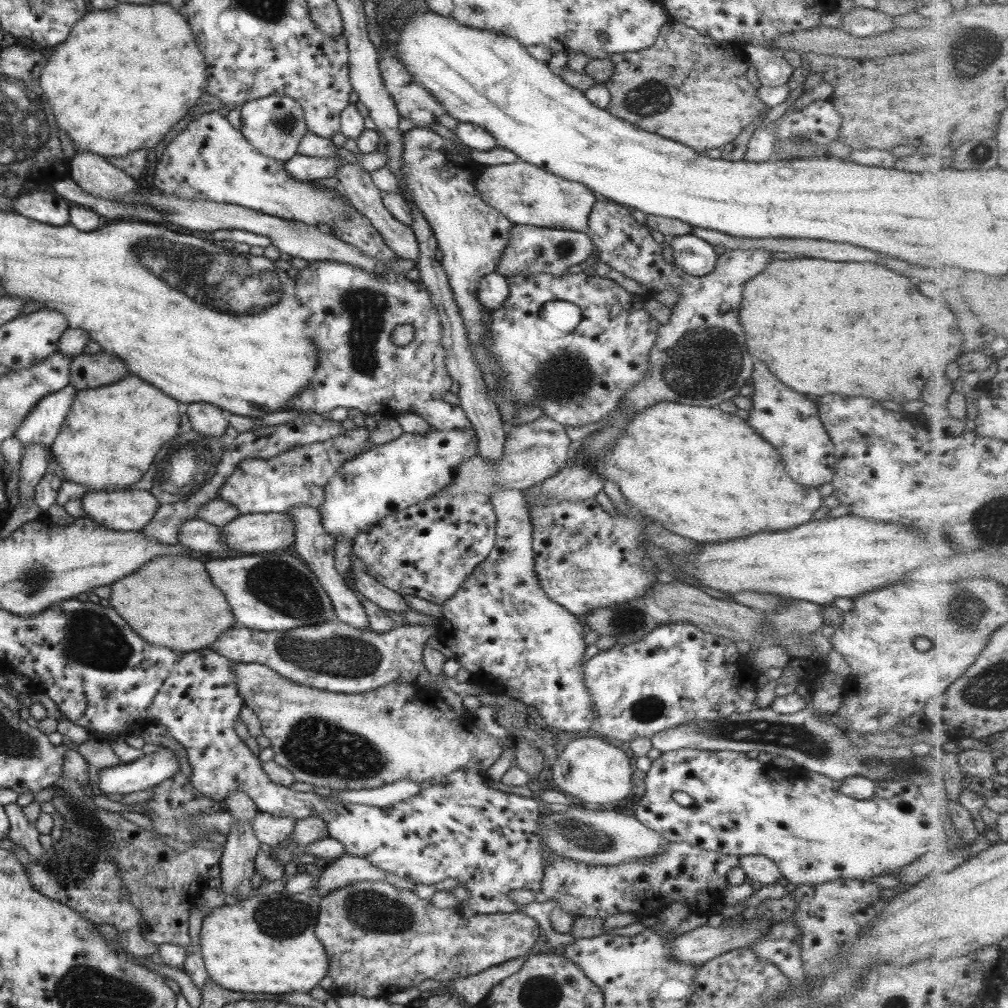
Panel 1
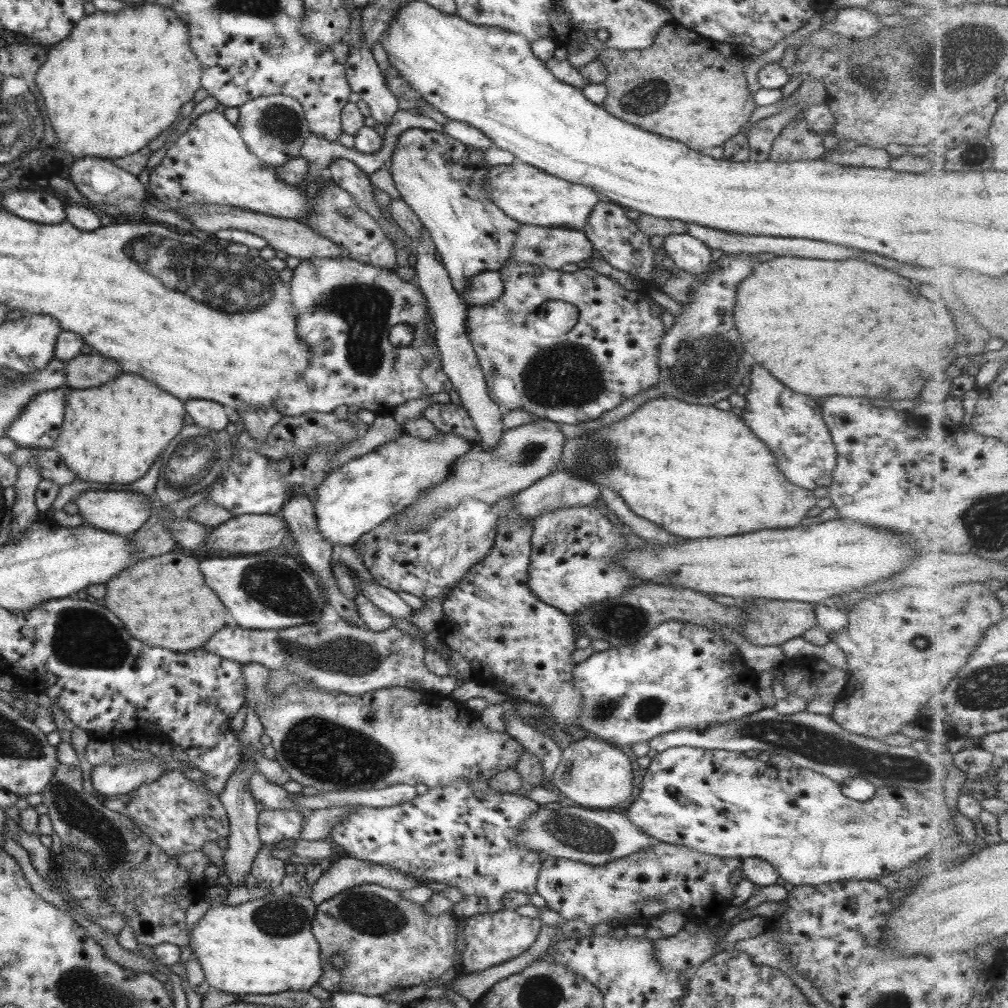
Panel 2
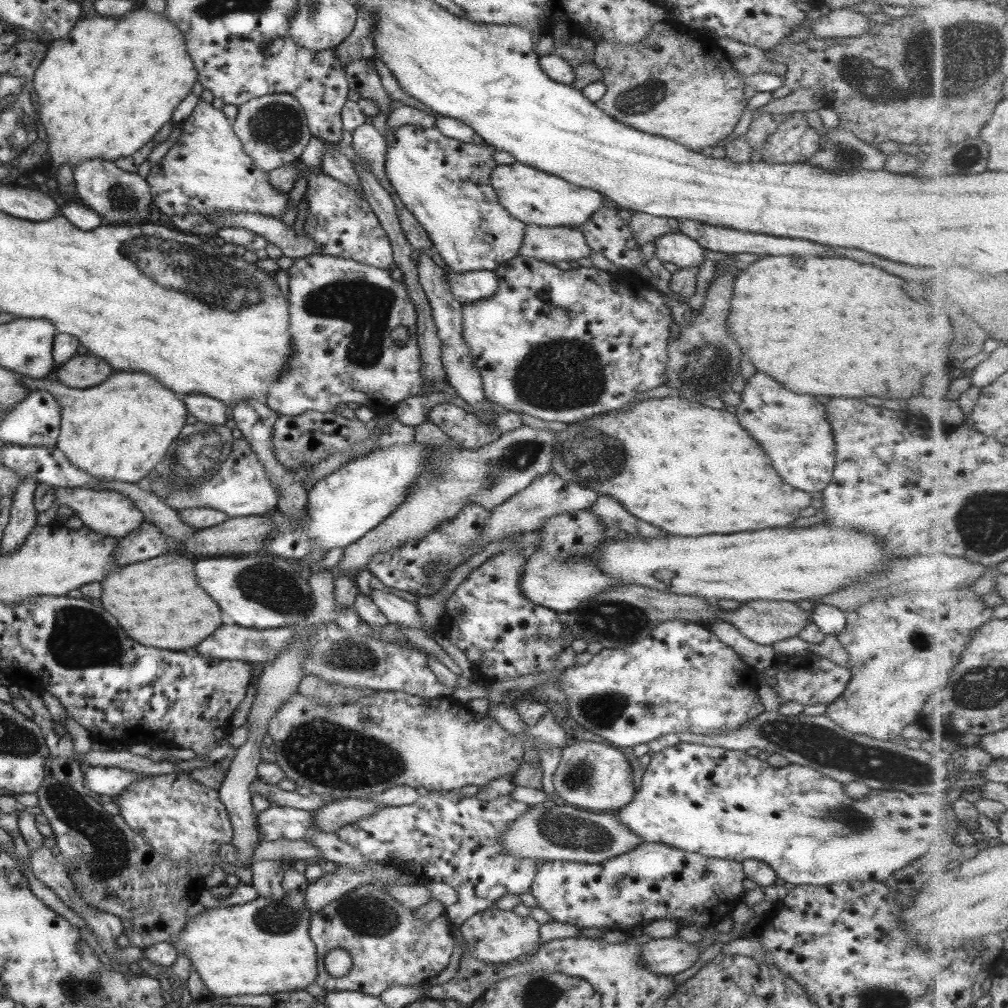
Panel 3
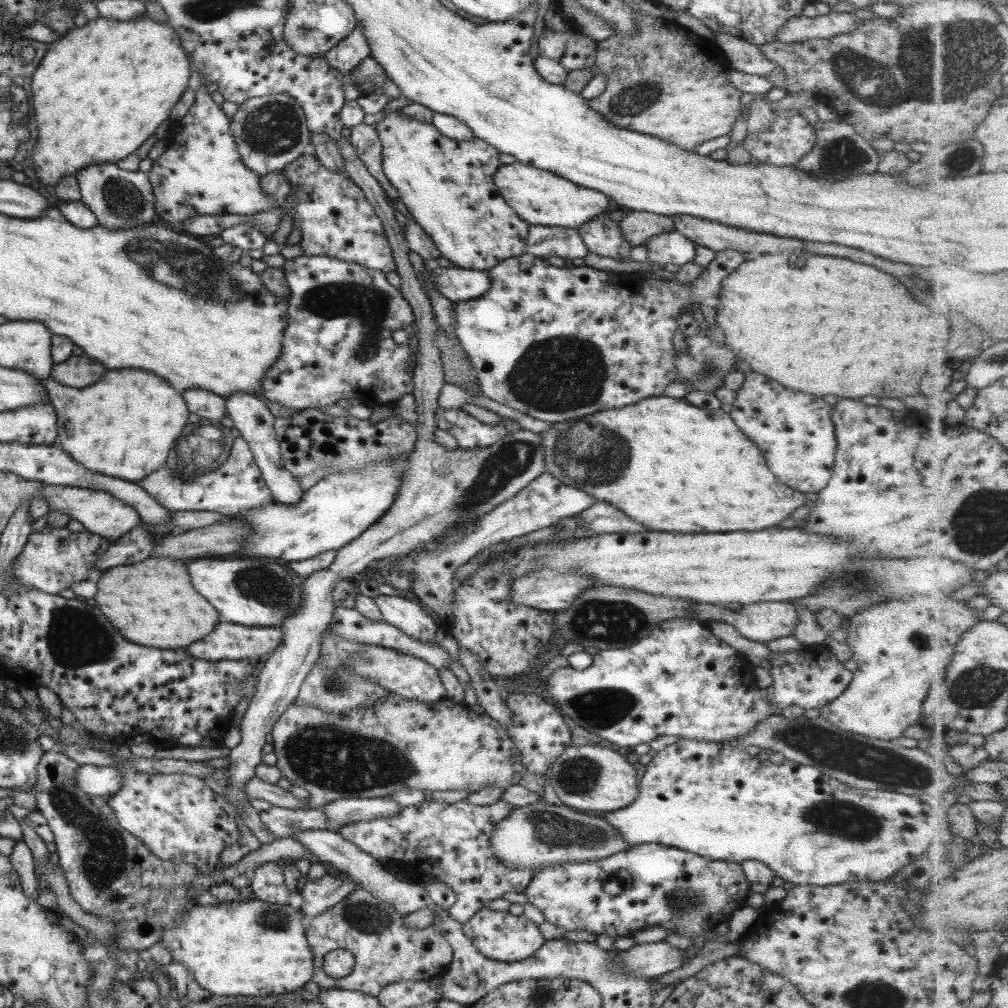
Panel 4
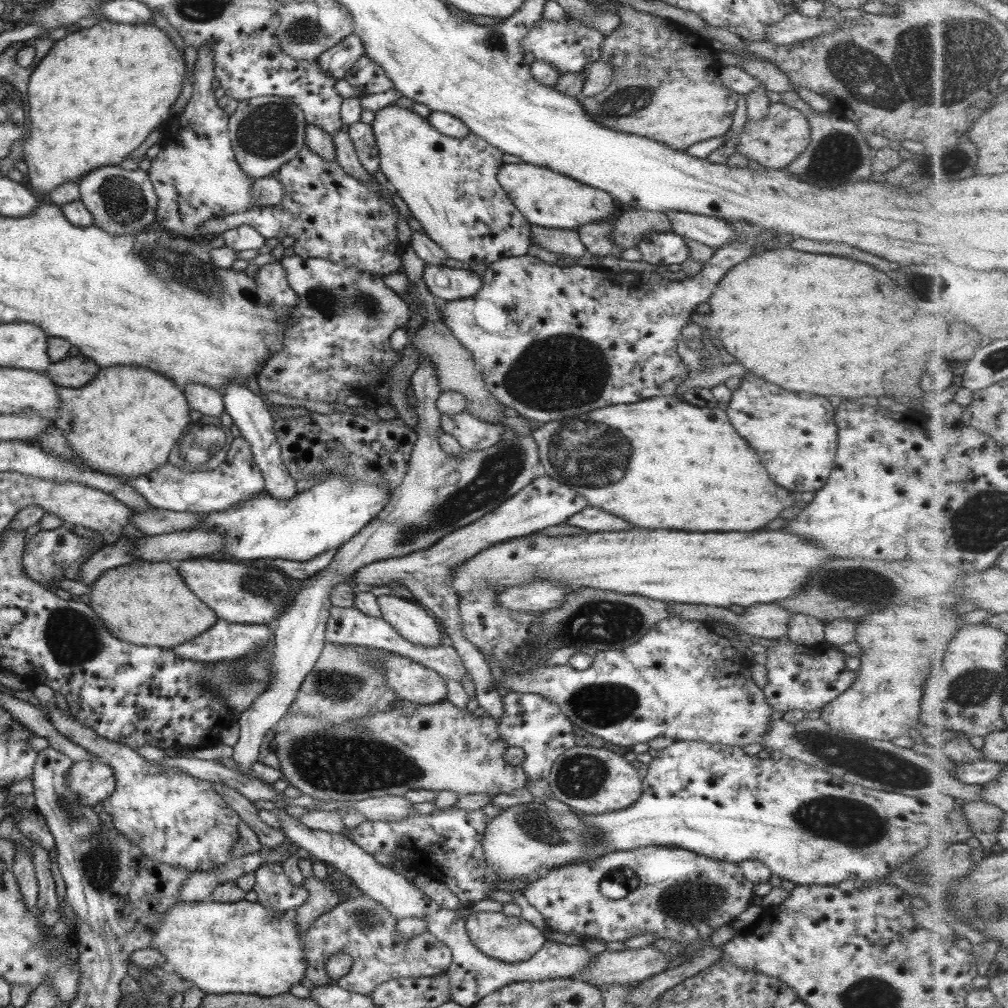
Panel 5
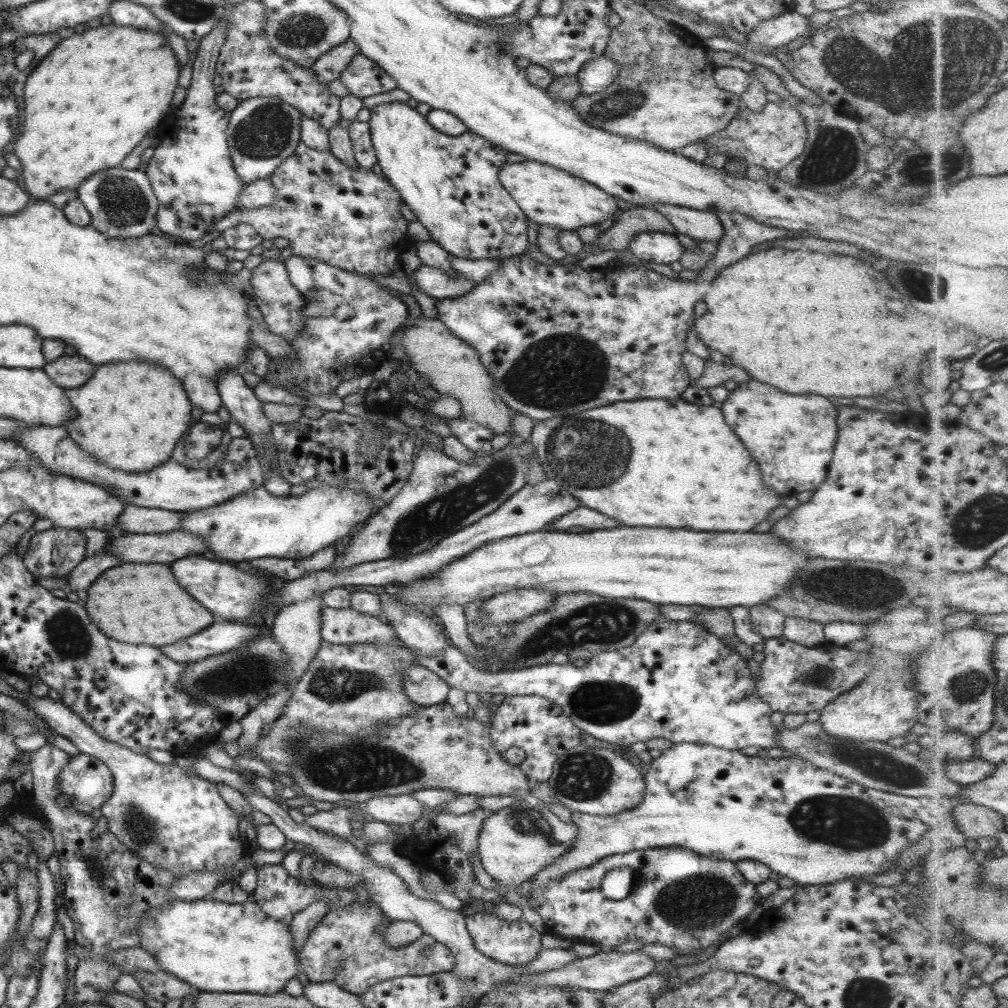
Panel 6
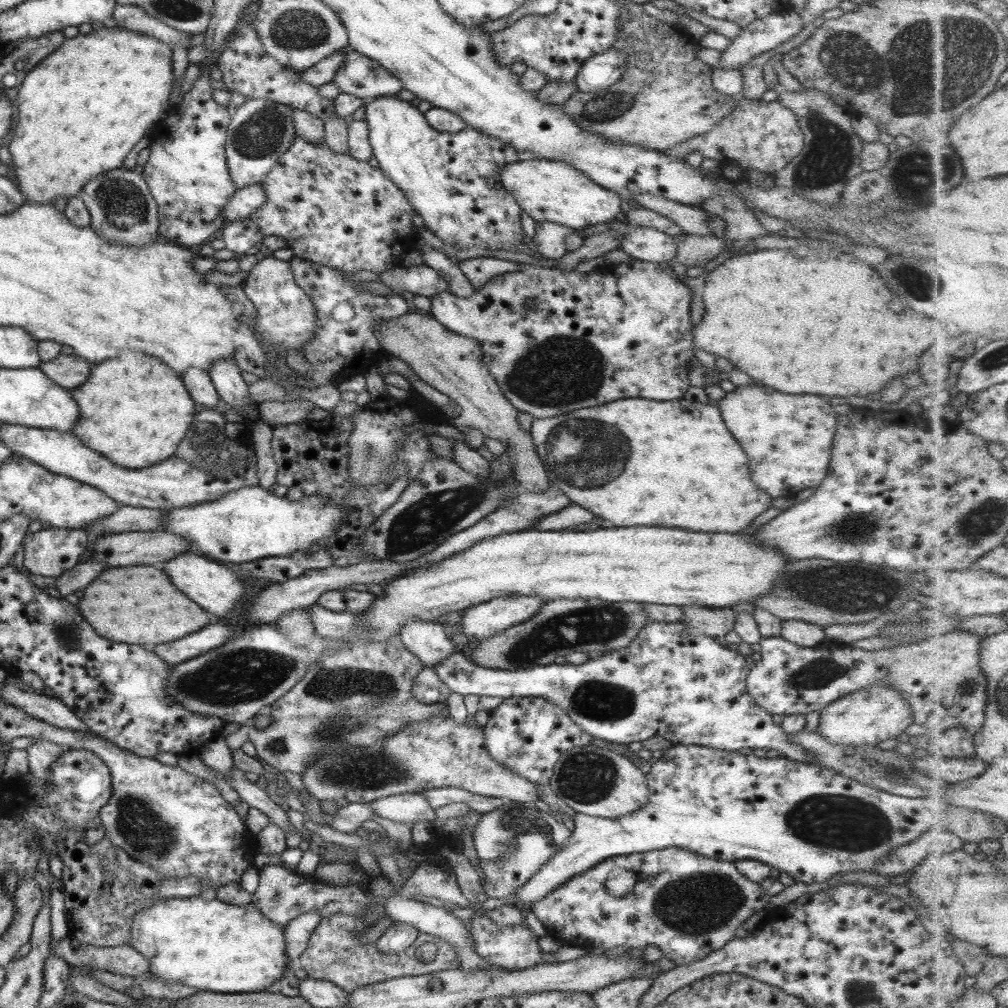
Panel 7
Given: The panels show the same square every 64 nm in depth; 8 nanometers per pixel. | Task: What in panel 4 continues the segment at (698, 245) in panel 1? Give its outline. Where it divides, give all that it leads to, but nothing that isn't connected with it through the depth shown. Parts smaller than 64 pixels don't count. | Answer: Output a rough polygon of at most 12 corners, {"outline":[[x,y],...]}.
{"outline":[[675,230],[650,236],[646,261],[680,267],[693,242]]}

